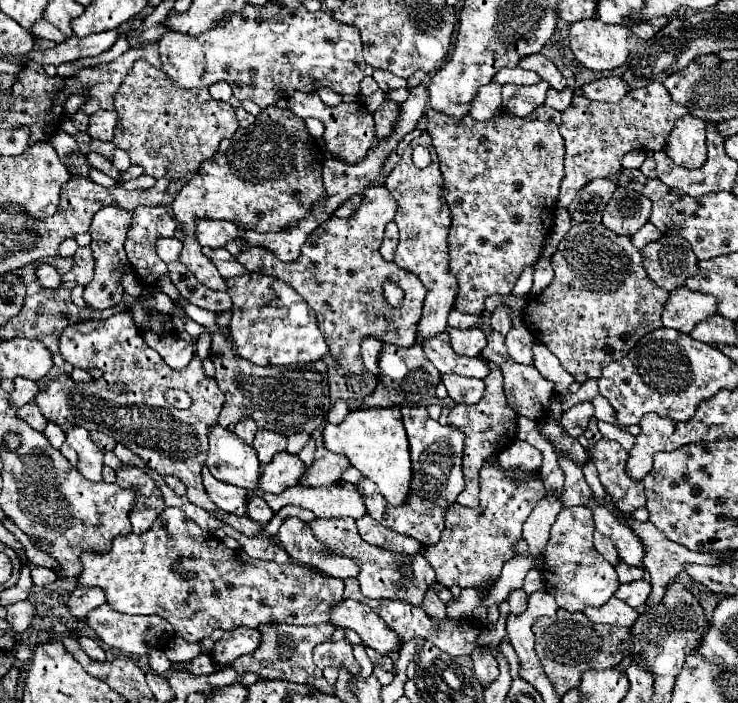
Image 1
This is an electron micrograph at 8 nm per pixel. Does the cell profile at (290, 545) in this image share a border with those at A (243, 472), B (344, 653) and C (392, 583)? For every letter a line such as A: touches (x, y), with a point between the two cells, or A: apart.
A: apart
B: apart
C: touches (333, 551)

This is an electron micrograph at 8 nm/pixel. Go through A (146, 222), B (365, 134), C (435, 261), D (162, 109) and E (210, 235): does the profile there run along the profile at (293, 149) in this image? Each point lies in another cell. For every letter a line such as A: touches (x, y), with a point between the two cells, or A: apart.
A: touches (174, 217)
B: touches (295, 114)
C: apart
D: touches (217, 150)
E: touches (214, 219)

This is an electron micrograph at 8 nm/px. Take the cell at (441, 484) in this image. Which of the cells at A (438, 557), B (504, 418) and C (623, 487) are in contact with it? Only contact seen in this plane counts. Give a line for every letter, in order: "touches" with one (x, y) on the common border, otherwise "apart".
A: touches (444, 526)
B: touches (462, 458)
C: apart

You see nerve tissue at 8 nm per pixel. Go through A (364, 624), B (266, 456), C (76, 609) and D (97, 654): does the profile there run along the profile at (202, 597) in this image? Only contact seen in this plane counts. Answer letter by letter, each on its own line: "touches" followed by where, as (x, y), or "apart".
A: touches (333, 607)
B: apart
C: touches (95, 587)
D: apart

